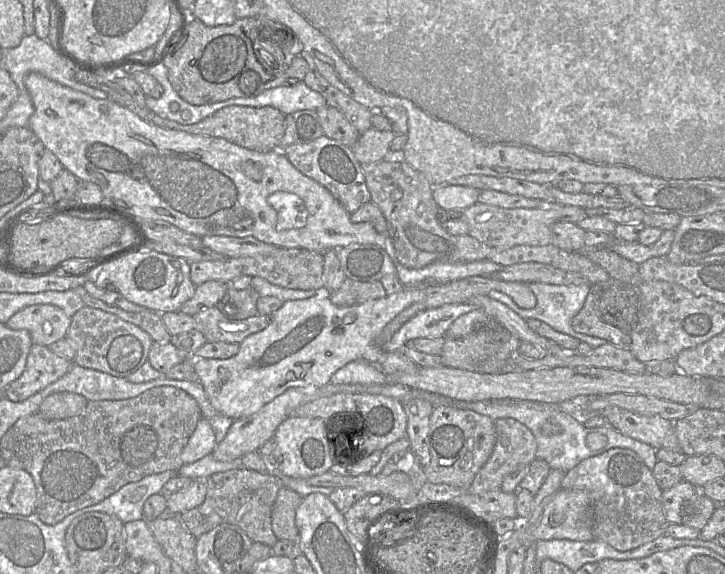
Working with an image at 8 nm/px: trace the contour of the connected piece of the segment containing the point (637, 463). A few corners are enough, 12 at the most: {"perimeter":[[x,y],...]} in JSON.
{"perimeter":[[632,450],[565,473],[587,493],[594,539],[620,552],[669,525],[663,490]]}

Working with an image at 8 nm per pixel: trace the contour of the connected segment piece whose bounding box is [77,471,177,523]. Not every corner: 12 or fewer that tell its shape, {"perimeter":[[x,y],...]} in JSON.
{"perimeter":[[176,471],[127,483],[77,512],[104,512],[123,523],[144,519],[146,499],[162,493]]}

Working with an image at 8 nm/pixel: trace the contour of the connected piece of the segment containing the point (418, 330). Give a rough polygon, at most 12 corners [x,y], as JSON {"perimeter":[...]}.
{"perimeter":[[463,302],[424,310],[393,335],[385,352],[416,338],[445,337],[458,317]]}

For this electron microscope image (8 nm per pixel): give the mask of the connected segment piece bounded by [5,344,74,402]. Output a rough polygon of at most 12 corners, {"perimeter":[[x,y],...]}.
{"perimeter":[[33,344],[22,375],[6,387],[28,399],[65,375],[72,363]]}

